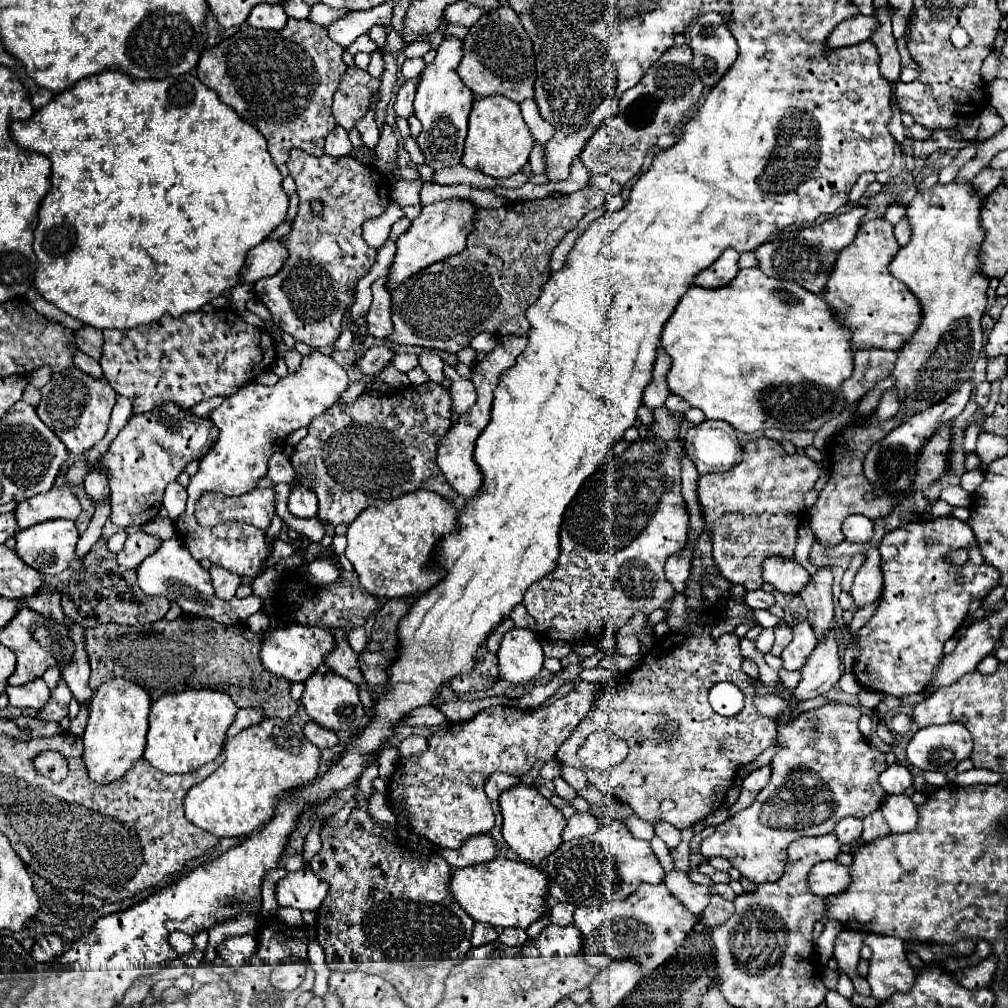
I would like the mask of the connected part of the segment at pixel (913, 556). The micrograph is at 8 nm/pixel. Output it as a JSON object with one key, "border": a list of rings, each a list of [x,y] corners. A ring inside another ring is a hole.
{"border":[[[953,516],[933,522],[907,522],[887,532],[879,550],[885,588],[875,616],[859,630],[861,654],[853,664],[853,674],[867,690],[893,696],[915,694],[933,678],[933,666],[943,654],[943,644],[963,624],[969,604],[983,600],[999,584],[999,574],[983,562],[971,528]],[[963,546],[969,548],[969,560],[963,566],[949,562],[947,556]],[[957,574],[965,576],[963,584],[955,582]]]}

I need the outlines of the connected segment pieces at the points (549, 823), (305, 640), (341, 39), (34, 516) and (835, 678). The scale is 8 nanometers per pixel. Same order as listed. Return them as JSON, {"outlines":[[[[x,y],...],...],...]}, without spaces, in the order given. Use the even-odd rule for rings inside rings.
{"outlines":[[[[515,784],[499,796],[499,806],[503,814],[503,838],[521,860],[531,860],[537,866],[561,844],[565,818],[535,786]]],[[[277,624],[275,628],[263,632],[261,638],[263,646],[259,654],[265,670],[283,676],[289,682],[305,682],[317,670],[317,666],[323,664],[325,654],[329,654],[335,646],[333,636],[327,630],[307,624]]],[[[385,2],[385,6],[377,6],[373,10],[361,10],[361,12],[349,12],[345,18],[333,22],[333,26],[327,28],[329,38],[333,42],[341,44],[343,48],[349,48],[361,34],[369,32],[371,26],[377,22],[385,24],[385,28],[391,28],[391,16],[393,16],[393,2]]],[[[63,486],[63,488],[51,488],[45,494],[19,502],[15,508],[15,520],[17,520],[17,526],[25,530],[39,522],[47,522],[55,518],[75,520],[79,512],[81,512],[81,506],[73,490],[69,486]]],[[[833,626],[821,642],[817,642],[815,650],[807,658],[805,666],[801,668],[801,682],[795,688],[797,700],[809,700],[815,696],[825,694],[835,682],[839,682],[843,670],[841,670],[841,658],[839,658],[839,634]]]]}

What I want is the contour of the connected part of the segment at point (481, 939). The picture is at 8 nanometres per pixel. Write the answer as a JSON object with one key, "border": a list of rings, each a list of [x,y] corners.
{"border":[[[475,922],[475,928],[473,928],[473,936],[471,936],[471,942],[473,946],[481,946],[485,942],[491,942],[497,938],[497,932],[493,926],[489,924],[483,924],[483,922]]]}

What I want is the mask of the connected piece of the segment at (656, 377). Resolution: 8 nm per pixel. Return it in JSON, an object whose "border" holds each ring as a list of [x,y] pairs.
{"border":[[[661,348],[657,350],[657,362],[653,368],[653,380],[647,384],[643,392],[643,404],[653,412],[657,408],[663,408],[665,398],[669,396],[669,390],[665,386],[665,374],[669,372],[669,358],[661,354]]]}

